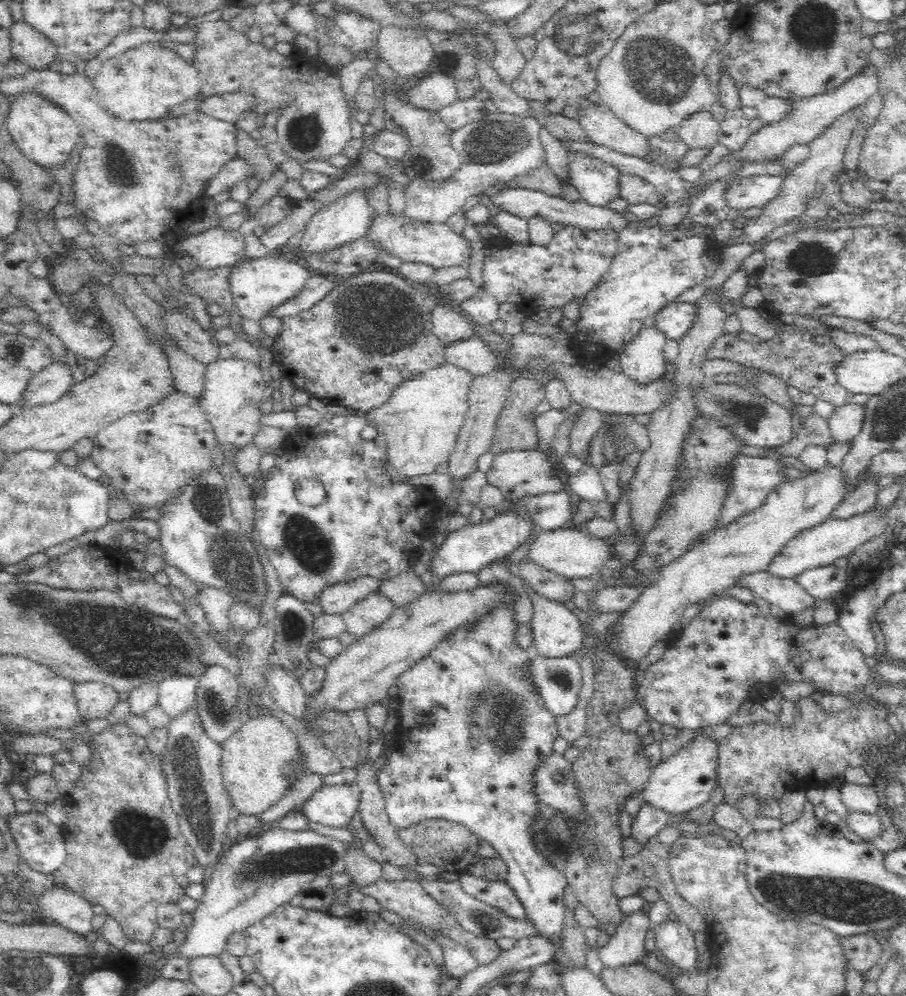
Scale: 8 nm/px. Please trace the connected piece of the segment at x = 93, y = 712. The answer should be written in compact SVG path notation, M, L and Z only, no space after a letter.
M101 682L74 684L74 695L82 720L105 718L110 710L120 702L119 692L112 685Z

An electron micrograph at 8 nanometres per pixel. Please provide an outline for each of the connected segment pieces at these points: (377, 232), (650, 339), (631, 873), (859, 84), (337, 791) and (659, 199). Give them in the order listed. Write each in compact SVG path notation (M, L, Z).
M373 213L365 232L365 237L382 253L397 256L404 262L417 262L432 265L435 269L460 266L464 259L470 257L470 242L450 230L446 223L436 221L419 221L408 217L406 213Z
M653 326L644 327L625 345L613 364L630 381L640 386L650 385L666 372L663 352L666 340Z
M680 822L666 823L654 838L641 846L642 850L640 850L640 853L635 856L626 857L621 865L618 877L613 883L614 893L617 895L617 898L620 899L624 898L624 896L633 896L637 894L640 889L652 887L658 890L660 897L668 903L671 912L678 917L677 921L685 924L692 932L707 932L708 927L705 919L698 913L696 908L690 907L688 902L682 901L680 895L676 893L676 888L670 877L668 863L669 853L673 843L678 840L678 838L681 838Z
M866 66L864 70L860 70L854 78L846 82L844 86L820 96L804 98L804 100L794 101L794 110L788 114L788 118L784 118L778 124L766 124L758 131L753 132L750 140L746 142L744 148L740 148L734 153L737 156L747 158L749 162L757 162L757 160L767 160L772 156L783 156L788 148L794 143L807 143L816 138L822 131L826 130L832 122L836 122L840 116L844 115L858 105L864 104L873 94L878 93L878 77L873 68Z
M356 780L353 783L322 785L299 810L310 822L346 827L359 812L360 794L362 789Z
M621 173L619 178L620 196L629 204L648 203L658 209L666 203L666 197L656 189L654 183L634 174Z

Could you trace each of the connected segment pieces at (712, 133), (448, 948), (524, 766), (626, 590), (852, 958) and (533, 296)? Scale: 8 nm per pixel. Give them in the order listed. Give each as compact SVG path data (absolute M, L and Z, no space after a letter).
M700 109L686 115L677 126L680 138L688 143L688 148L712 148L717 144L720 123L712 117L708 109Z
M430 932L427 936L432 936L443 949L444 968L448 971L449 978L460 980L479 966L465 946L455 943L447 936L440 936L440 933Z
M502 606L498 610L494 610L492 614L488 614L480 624L476 624L474 628L460 628L449 639L430 650L424 658L408 667L402 674L395 678L395 685L398 688L399 699L396 709L399 718L395 736L390 747L391 754L377 772L377 781L379 789L383 794L383 804L387 817L392 826L397 831L408 829L408 826L414 826L418 822L425 820L443 818L462 823L469 830L476 832L480 838L493 847L499 857L508 866L508 877L506 882L514 889L515 894L525 907L526 916L532 918L536 922L538 935L562 935L562 926L565 922L565 911L567 907L564 903L564 888L567 886L565 875L554 869L552 865L546 863L540 854L536 853L536 849L532 847L530 841L529 822L538 810L538 804L535 802L533 790L531 790L531 772L535 764L541 759L542 755L553 751L554 740L559 736L558 727L556 725L556 717L543 705L541 698L535 693L534 687L525 678L525 670L523 666L531 657L528 655L531 651L516 645L514 641L514 627L516 622L513 620L514 606Z
M638 585L600 588L595 602L600 612L624 612L640 598L643 590Z
M866 934L844 935L842 952L851 966L862 974L868 974L882 958L882 947L878 941Z
M564 225L564 226L558 226L558 230L556 232L554 231L554 234L552 235L552 238L546 242L546 244L540 245L540 244L534 244L534 243L520 243L520 242L514 242L512 240L508 241L504 236L500 235L494 235L491 239L490 243L486 244L486 250L484 247L483 255L484 260L482 260L482 276L483 276L483 287L484 292L488 294L488 296L492 296L492 298L496 298L498 300L498 304L502 303L510 303L515 304L518 306L518 309L526 314L538 314L540 310L546 310L546 312L551 312L551 314L554 317L563 318L562 314L562 308L568 304L568 302L576 302L576 300L579 300L581 303L584 298L586 298L586 295L590 292L590 290L594 290L596 286L598 286L598 283L600 280L602 280L602 276L608 272L610 266L612 265L612 262L614 260L614 256L616 256L618 252L618 233L614 232L614 230L592 230L592 229L582 229L580 226L572 226L572 225Z

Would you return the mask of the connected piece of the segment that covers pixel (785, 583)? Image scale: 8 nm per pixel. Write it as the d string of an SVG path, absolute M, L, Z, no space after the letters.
M767 571L742 576L738 585L749 588L754 596L776 604L786 613L800 614L806 610L815 610L819 598L806 591L796 579L784 579L770 576Z

